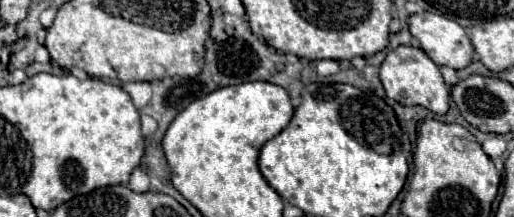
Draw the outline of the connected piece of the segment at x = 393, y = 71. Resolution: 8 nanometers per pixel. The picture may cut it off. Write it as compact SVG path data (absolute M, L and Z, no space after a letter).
M399 46L387 54L381 64L379 78L389 98L405 106L423 106L435 114L445 114L449 110L449 86L443 82L439 66L421 50L411 46Z

